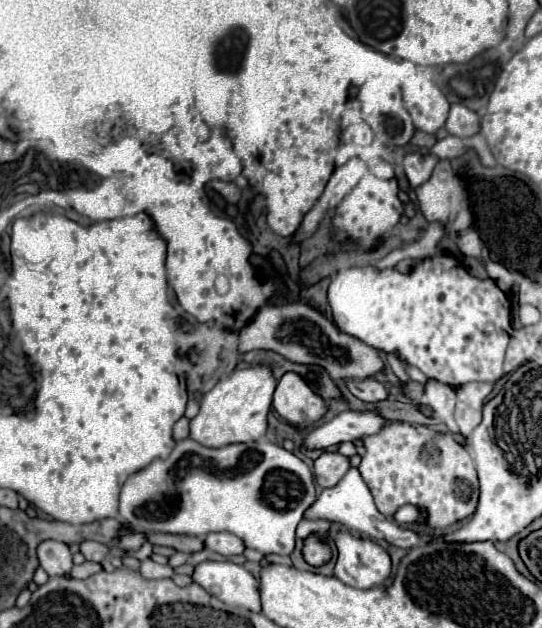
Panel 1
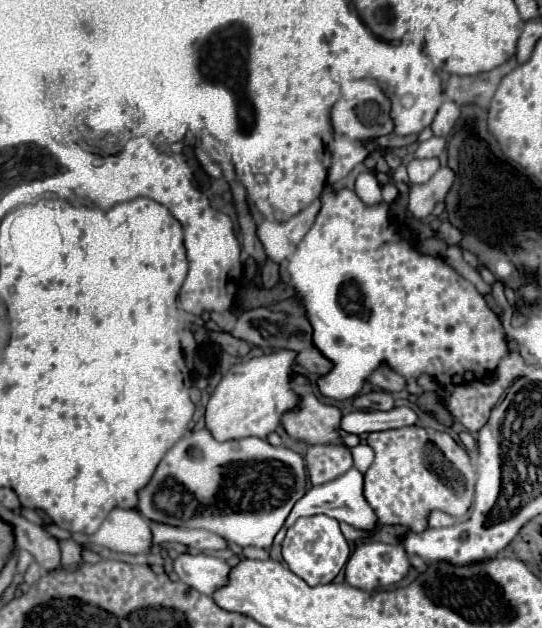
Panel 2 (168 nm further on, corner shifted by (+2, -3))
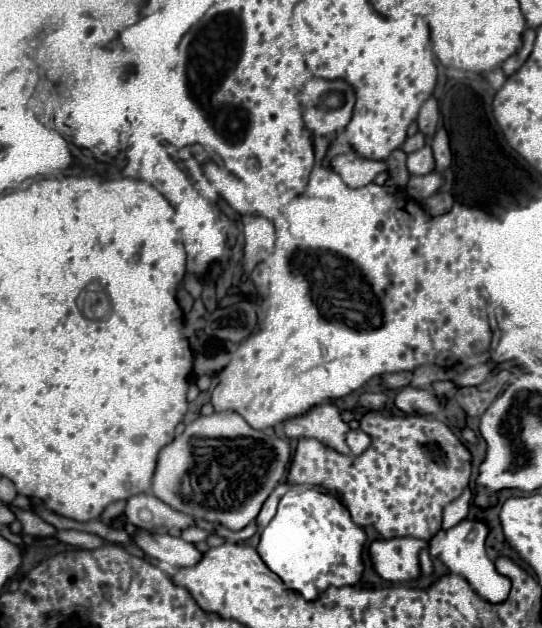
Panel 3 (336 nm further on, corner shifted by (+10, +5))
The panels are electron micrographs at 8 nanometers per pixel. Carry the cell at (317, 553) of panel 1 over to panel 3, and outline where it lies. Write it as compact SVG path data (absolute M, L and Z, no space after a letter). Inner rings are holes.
M291 490L281 498L277 516L261 532L257 552L289 588L297 590L305 600L315 600L327 586L357 584L363 572L361 552L365 538L363 528L351 522L347 508L335 496L315 490Z

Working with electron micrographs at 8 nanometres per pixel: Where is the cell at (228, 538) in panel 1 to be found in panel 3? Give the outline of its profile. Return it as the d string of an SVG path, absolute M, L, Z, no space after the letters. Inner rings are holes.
M137 494L127 500L125 516L131 524L135 524L141 530L151 530L151 528L177 528L185 530L195 526L195 520L191 516L185 516L181 512L173 512L167 504L161 504L151 494Z

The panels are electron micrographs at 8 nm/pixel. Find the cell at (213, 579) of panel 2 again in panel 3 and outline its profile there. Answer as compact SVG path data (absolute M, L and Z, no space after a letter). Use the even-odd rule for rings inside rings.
M141 530L133 540L147 556L151 556L151 558L155 558L159 562L173 564L177 568L197 566L201 562L201 556L203 556L193 544L189 544L189 542L185 542L181 538L169 536L169 534L155 536L151 532Z

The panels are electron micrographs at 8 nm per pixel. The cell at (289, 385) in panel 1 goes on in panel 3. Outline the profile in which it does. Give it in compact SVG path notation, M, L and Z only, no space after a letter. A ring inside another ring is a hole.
M331 402L317 404L303 416L285 422L285 434L289 438L315 438L341 454L349 454L345 444L347 432L349 426L341 420L337 406Z

